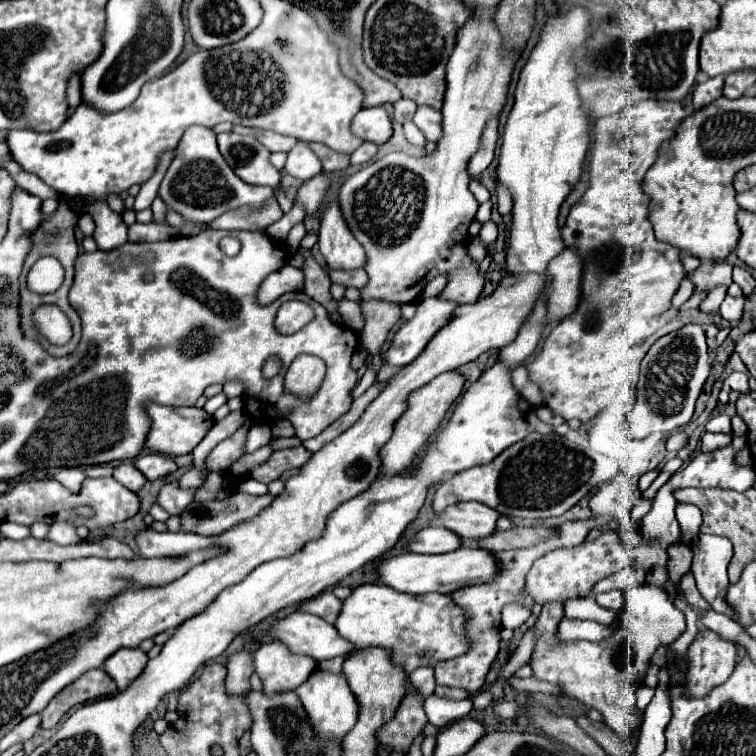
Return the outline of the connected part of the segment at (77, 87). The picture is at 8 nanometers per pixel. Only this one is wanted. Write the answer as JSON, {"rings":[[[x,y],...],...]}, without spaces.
{"rings":[[[78,77],[70,79],[70,85],[68,85],[68,103],[70,105],[80,105],[82,103],[82,81]]]}

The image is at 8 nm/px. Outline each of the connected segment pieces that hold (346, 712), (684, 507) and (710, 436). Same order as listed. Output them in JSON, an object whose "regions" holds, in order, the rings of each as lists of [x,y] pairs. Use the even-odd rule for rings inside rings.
{"regions":[[[[316,667],[314,673],[306,679],[306,683],[302,683],[296,689],[296,693],[302,699],[304,709],[310,717],[318,737],[336,737],[336,739],[340,739],[358,721],[358,701],[354,697],[352,689],[348,687],[344,673],[330,673],[330,671],[324,671],[322,667]]],[[[677,503],[676,518],[680,523],[682,539],[692,541],[698,535],[698,529],[700,529],[700,523],[702,523],[702,515],[700,515],[698,507],[690,505],[690,503]],[[686,513],[692,513],[692,515],[686,515]]],[[[706,431],[700,439],[700,449],[704,453],[709,453],[710,451],[715,451],[720,447],[725,447],[732,440],[730,435],[724,433],[712,433]]]]}

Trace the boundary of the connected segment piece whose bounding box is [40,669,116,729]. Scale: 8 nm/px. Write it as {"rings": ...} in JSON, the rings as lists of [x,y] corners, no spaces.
{"rings":[[[92,669],[90,673],[82,675],[72,685],[62,689],[48,703],[48,707],[40,713],[42,715],[42,727],[52,729],[64,717],[64,713],[68,713],[68,709],[72,709],[74,705],[94,701],[98,697],[114,695],[114,693],[116,693],[116,683],[108,677],[108,673],[102,669]]]}

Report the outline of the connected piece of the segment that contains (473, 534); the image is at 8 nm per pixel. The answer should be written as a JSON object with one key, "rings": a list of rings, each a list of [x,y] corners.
{"rings":[[[458,503],[448,507],[436,517],[436,525],[442,525],[464,539],[484,539],[496,531],[498,511],[486,507],[484,503]]]}

